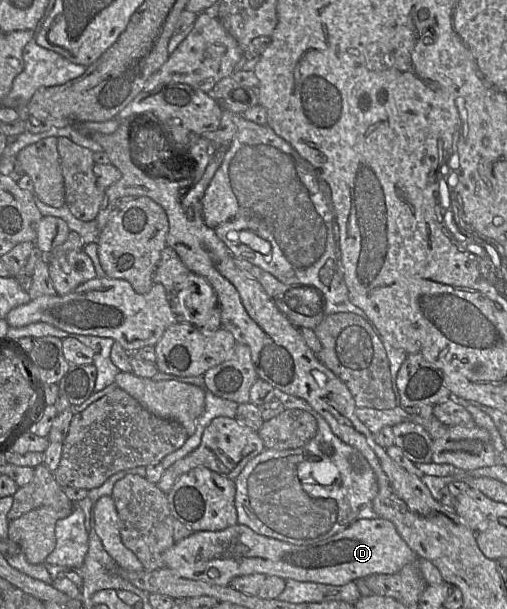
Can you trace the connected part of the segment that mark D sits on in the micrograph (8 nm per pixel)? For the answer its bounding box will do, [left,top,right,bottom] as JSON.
[163,516,444,586]

